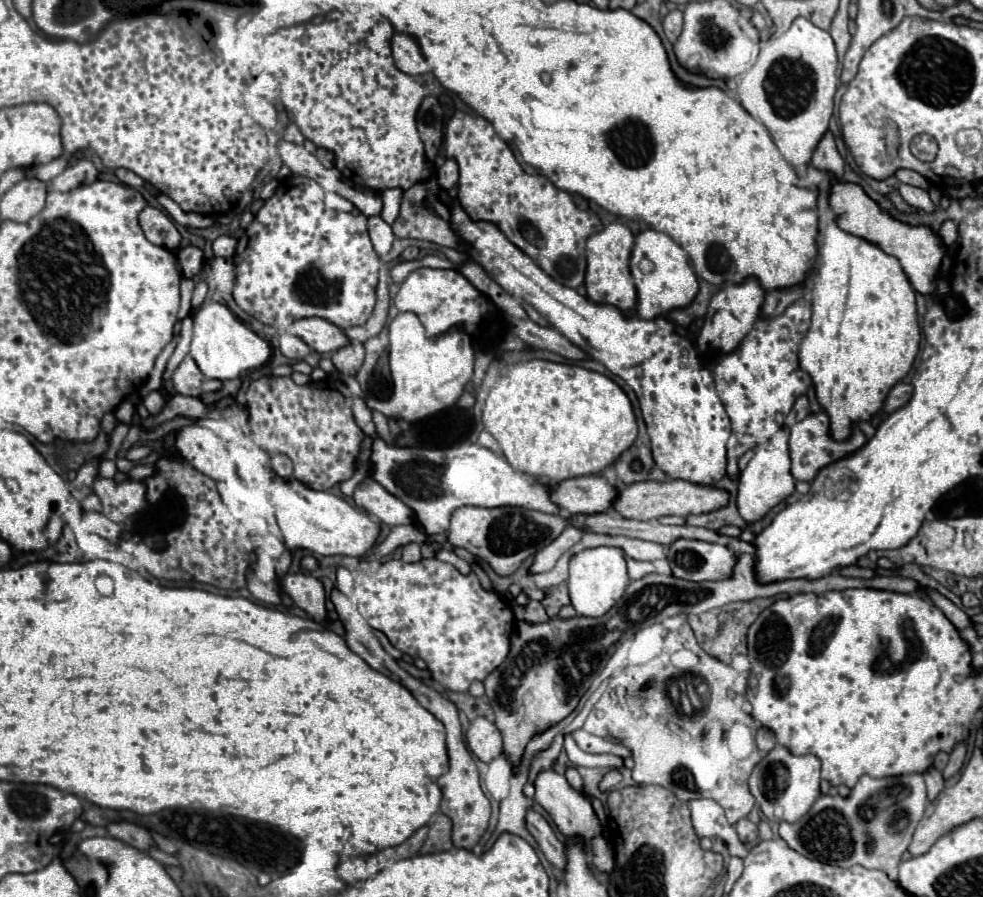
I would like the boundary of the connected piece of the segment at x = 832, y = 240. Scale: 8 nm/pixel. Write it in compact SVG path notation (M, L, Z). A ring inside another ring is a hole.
M829 221L819 241L811 301L813 317L799 347L799 365L811 375L817 399L831 419L831 437L843 441L849 437L853 421L867 421L881 409L889 389L909 373L919 353L921 331L917 321L915 289L911 287L897 257L887 255L879 245L863 237L845 233L835 221Z

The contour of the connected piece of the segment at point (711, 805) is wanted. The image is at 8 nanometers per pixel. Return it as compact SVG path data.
M693 799L689 801L689 807L691 807L691 821L699 837L711 837L711 839L721 837L727 843L729 853L733 857L745 859L747 847L739 841L735 829L727 823L719 803L711 799Z

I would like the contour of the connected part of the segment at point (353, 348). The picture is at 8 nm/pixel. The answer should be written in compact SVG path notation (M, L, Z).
M349 343L341 349L337 349L331 357L333 365L341 371L341 373L347 373L347 375L355 375L357 369L361 367L365 359L365 347L363 343Z

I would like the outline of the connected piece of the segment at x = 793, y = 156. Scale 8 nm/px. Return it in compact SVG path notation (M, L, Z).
M797 17L781 37L769 41L761 49L757 63L739 81L737 95L743 109L767 127L781 155L801 179L807 175L817 143L829 129L837 85L833 37L805 17Z

